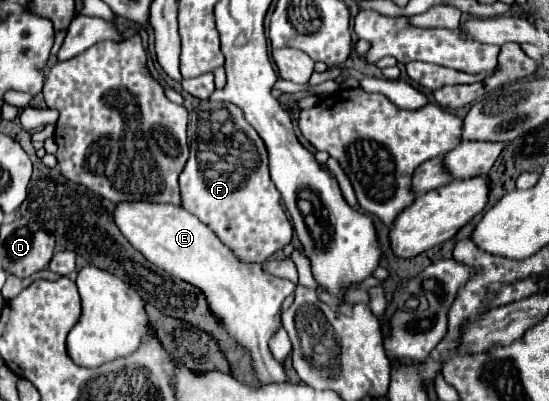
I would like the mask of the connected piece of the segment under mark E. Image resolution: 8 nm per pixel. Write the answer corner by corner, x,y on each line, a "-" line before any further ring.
121,201
115,205
113,221
125,239
153,265
205,291
205,297
209,297
209,309
219,317
221,325
253,353
253,367
261,383
287,381
283,365
275,361
269,351
269,339
281,325
281,303
295,291
291,281
267,275
257,263
253,267
237,263
233,253
219,243
217,235
213,235
209,227
205,227
183,207
145,201

